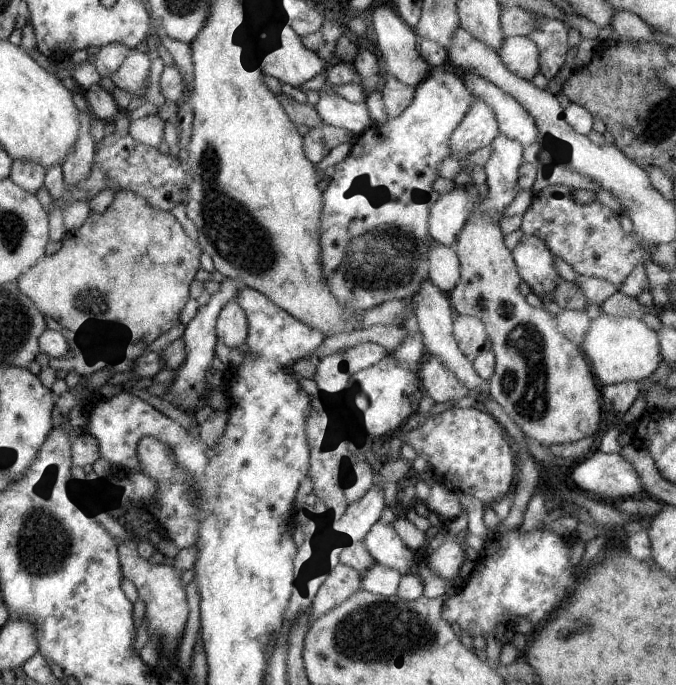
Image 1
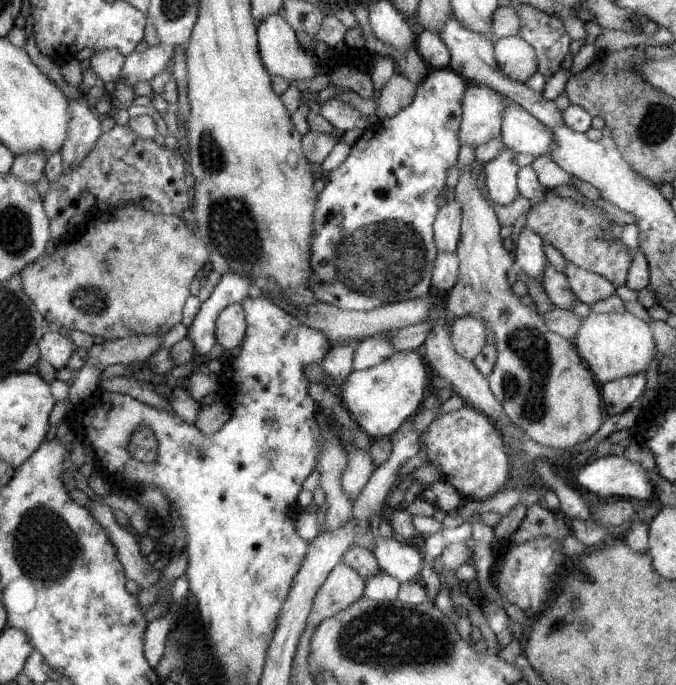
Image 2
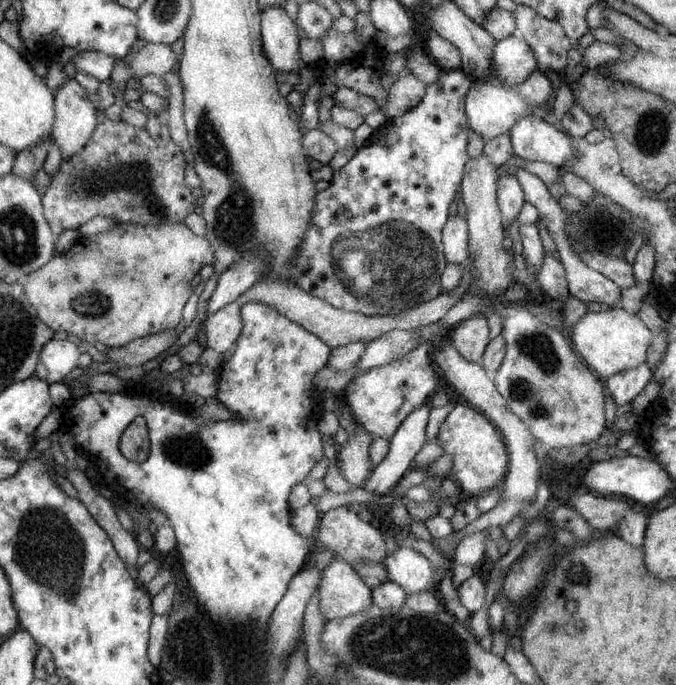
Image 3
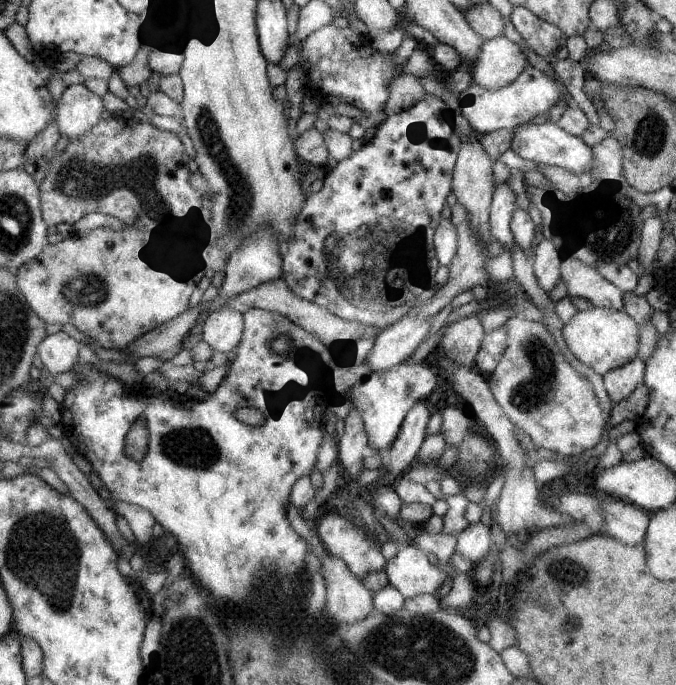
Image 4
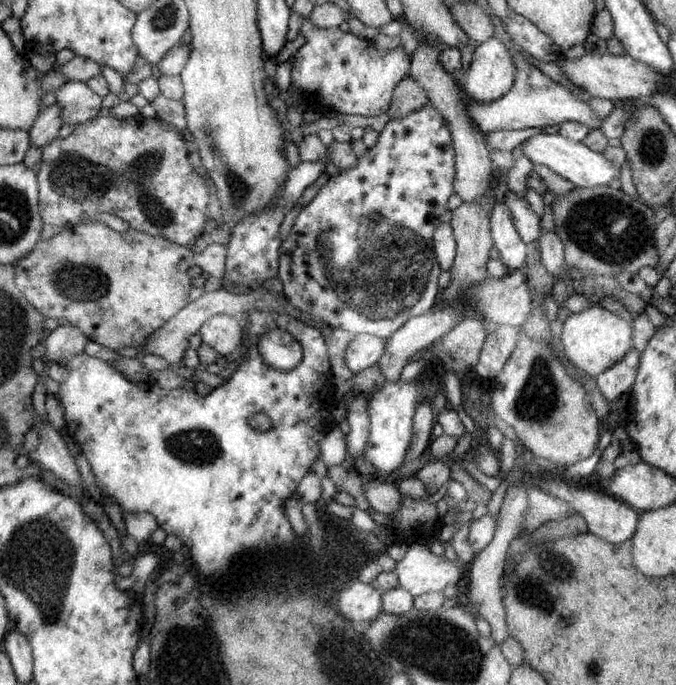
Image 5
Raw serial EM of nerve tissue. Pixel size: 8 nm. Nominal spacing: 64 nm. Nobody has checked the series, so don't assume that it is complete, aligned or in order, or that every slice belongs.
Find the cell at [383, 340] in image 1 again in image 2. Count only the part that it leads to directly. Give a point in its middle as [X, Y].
[412, 338]

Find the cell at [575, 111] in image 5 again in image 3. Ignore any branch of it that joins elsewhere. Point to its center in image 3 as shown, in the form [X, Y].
[491, 112]

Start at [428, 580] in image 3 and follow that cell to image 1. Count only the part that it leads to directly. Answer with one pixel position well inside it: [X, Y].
[383, 542]

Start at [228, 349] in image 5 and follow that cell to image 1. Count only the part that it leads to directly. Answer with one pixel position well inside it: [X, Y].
[233, 327]

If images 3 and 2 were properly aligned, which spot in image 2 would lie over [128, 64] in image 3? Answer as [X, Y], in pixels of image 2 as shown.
[134, 67]

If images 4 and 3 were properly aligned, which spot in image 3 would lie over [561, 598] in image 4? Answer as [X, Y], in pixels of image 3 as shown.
[559, 598]

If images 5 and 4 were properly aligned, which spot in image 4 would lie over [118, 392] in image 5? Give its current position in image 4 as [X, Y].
[113, 394]

